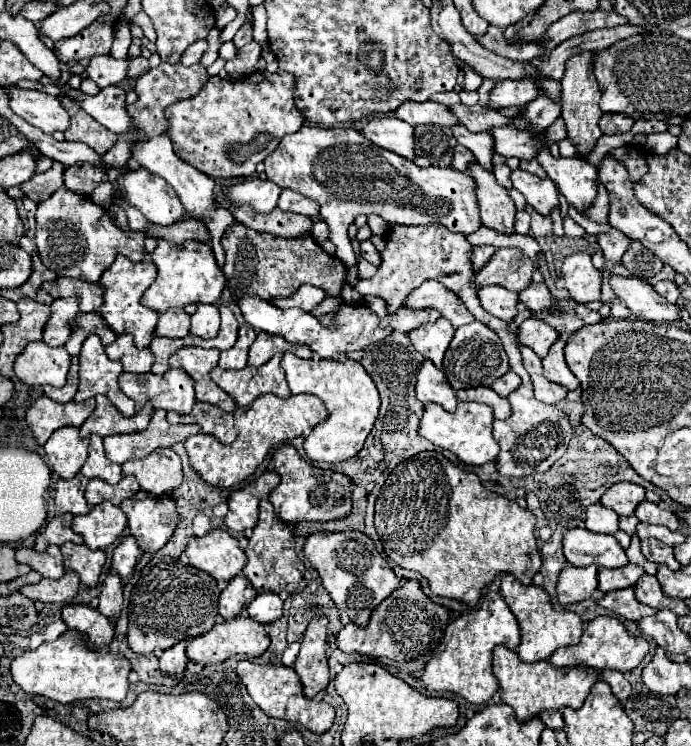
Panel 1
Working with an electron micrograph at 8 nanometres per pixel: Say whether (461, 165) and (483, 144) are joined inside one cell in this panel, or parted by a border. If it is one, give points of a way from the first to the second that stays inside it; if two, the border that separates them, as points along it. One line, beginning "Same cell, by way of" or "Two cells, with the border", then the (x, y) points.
Two cells, with the border (457, 144), (464, 145), (464, 147), (470, 149), (470, 151), (476, 156), (477, 162)

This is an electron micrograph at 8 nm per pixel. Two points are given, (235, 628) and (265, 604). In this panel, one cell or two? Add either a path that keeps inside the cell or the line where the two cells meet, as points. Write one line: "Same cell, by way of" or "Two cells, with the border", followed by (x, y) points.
Two cells, with the border (245, 614), (247, 616), (250, 616), (250, 619), (254, 619), (255, 622), (267, 625)

